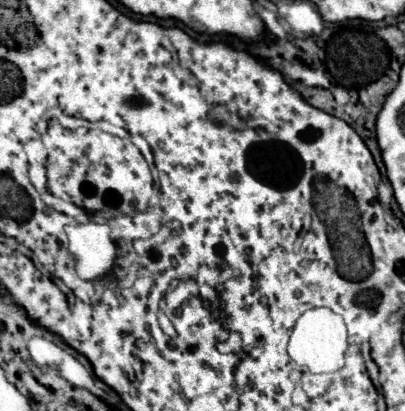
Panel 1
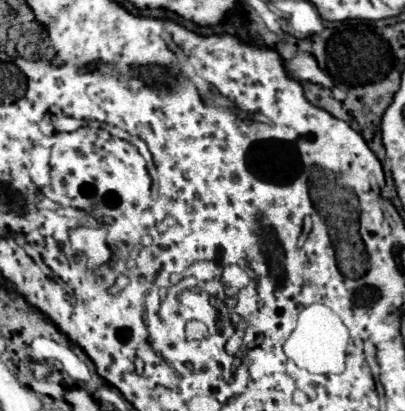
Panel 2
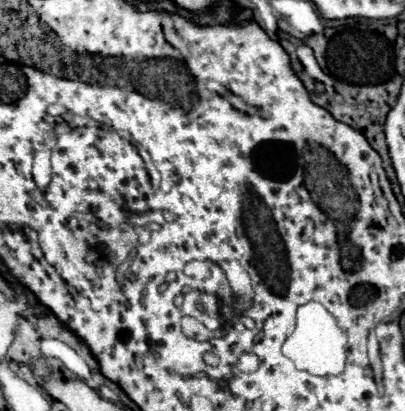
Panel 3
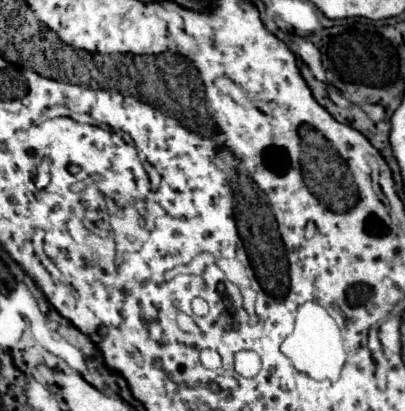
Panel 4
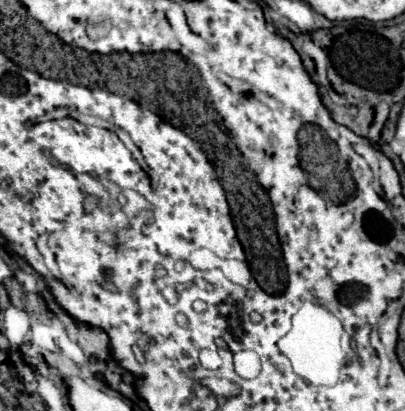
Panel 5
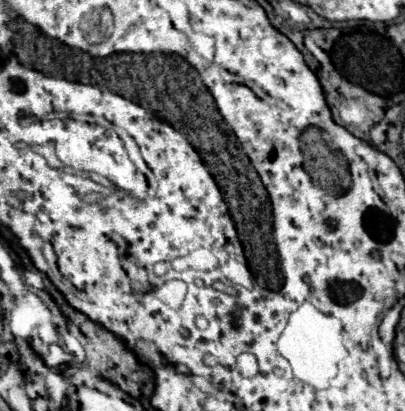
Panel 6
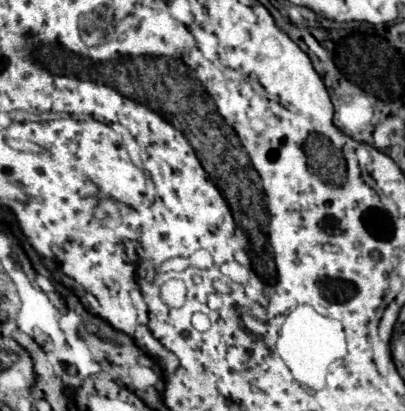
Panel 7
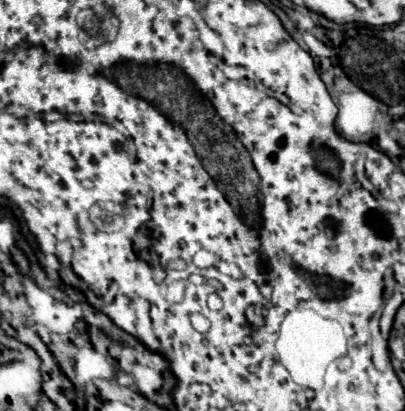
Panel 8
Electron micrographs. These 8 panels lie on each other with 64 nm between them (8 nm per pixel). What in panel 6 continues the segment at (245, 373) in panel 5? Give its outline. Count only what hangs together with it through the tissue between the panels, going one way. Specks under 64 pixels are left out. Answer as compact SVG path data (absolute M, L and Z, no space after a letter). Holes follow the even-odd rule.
M242 352L236 356L236 368L244 378L254 378L258 374L258 360L252 352Z

